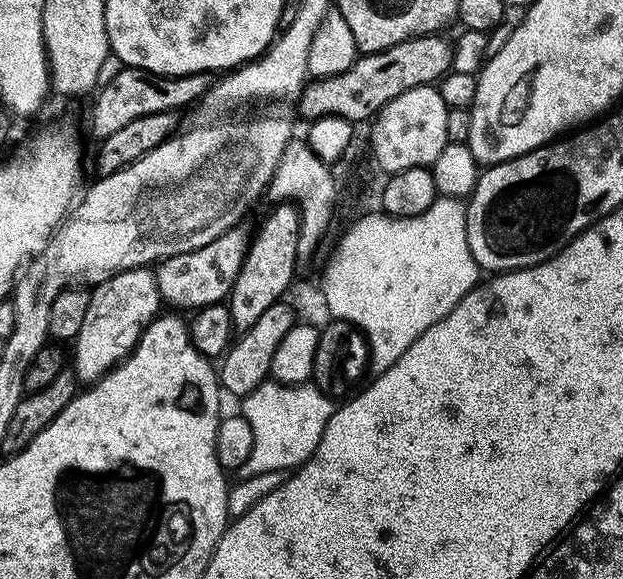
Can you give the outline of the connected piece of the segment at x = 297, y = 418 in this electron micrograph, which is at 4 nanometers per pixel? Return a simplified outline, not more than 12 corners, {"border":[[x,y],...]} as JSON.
{"border":[[308,382],[243,397],[254,450],[229,487],[234,518],[312,457],[334,411]]}

